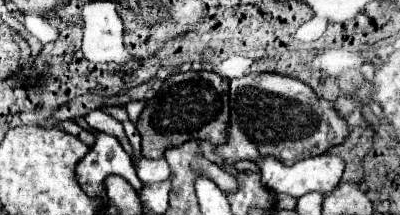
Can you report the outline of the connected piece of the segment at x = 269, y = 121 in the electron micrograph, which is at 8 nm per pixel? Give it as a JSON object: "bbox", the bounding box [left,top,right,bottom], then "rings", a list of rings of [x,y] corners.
{"bbox":[215,73,349,169],"rings":[[[249,73],[231,79],[229,103],[231,121],[227,139],[215,147],[215,155],[223,157],[231,169],[237,161],[259,161],[263,157],[275,157],[285,165],[293,165],[305,157],[325,153],[329,147],[339,145],[349,133],[347,123],[337,115],[333,105],[319,101],[319,97],[297,79],[273,73]]]}

